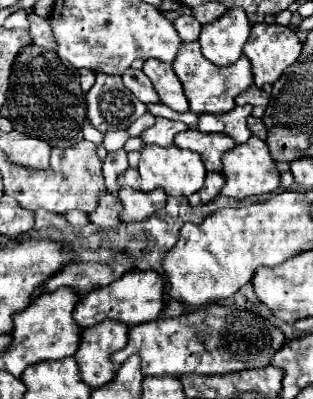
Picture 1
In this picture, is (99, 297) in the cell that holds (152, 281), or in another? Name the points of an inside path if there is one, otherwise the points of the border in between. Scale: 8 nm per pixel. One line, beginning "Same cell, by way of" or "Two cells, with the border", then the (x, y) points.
Same cell, by way of (126, 289)

